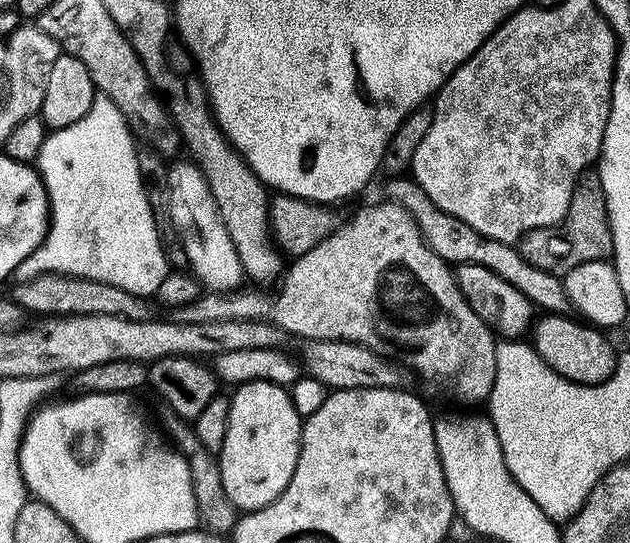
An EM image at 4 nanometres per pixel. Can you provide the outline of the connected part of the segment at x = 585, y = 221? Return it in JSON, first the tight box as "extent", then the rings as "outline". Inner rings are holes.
{"extent":[516,169,614,277],"outline":[[[583,169],[578,172],[577,183],[571,193],[567,215],[551,227],[532,228],[516,243],[520,257],[536,269],[565,277],[576,265],[588,261],[609,260],[614,253],[614,238],[610,228],[610,214],[604,197],[604,185],[597,170]]]}

